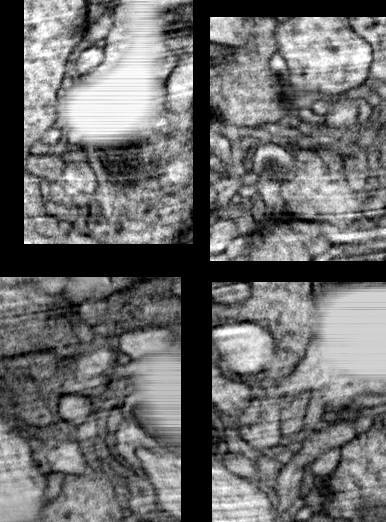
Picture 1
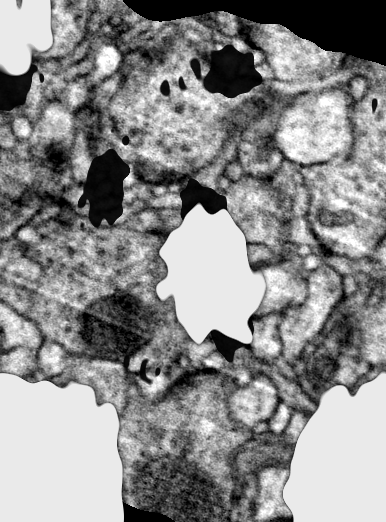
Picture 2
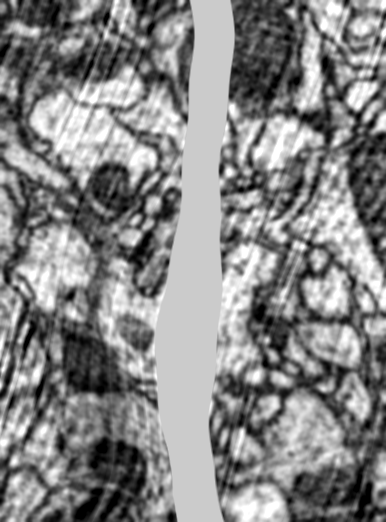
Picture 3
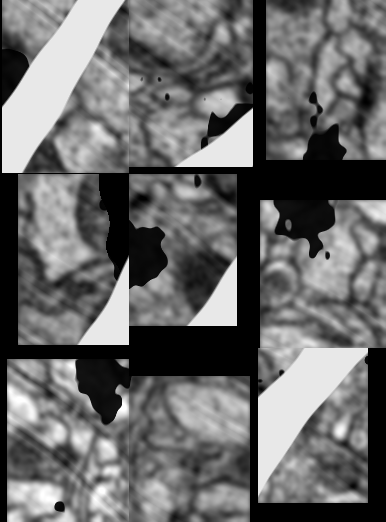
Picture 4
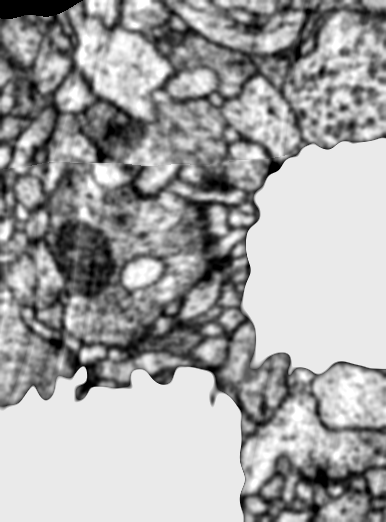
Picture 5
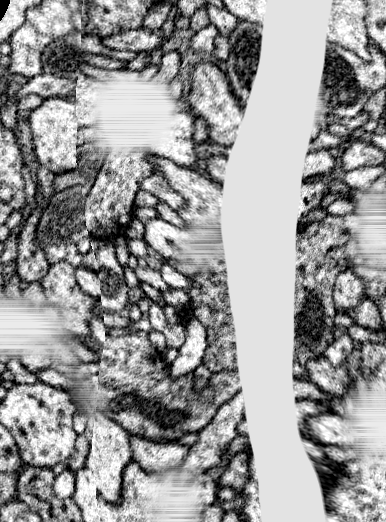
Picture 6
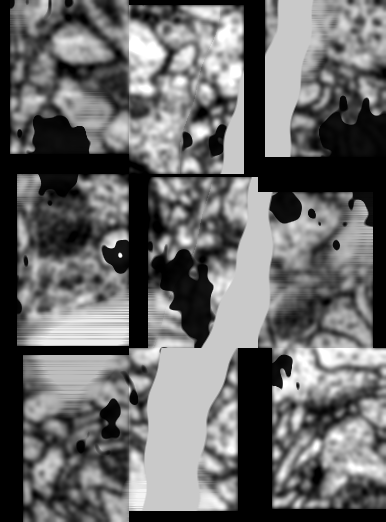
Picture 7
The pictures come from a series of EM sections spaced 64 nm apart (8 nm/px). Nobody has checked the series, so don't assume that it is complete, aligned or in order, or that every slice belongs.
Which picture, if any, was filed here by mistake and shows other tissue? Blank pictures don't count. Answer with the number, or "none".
3

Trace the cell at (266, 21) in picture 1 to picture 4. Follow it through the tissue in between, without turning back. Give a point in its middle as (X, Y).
(296, 460)

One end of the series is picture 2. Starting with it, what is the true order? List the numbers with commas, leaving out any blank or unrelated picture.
2, 4, 5, 7, 1, 6

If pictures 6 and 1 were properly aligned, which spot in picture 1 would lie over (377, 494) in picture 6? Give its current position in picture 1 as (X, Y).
(48, 23)

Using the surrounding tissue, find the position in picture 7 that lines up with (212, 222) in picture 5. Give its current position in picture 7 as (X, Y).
(162, 205)

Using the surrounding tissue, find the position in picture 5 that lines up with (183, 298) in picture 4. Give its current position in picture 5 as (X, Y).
(120, 260)

